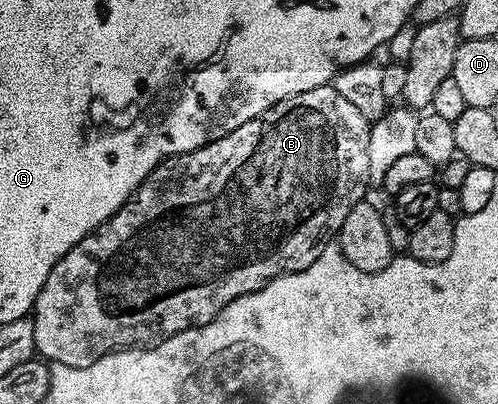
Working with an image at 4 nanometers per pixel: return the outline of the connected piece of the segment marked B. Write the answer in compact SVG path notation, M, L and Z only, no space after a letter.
M334 85L318 86L317 88L309 88L309 92L297 92L297 96L289 96L285 100L281 100L277 104L273 104L273 108L269 108L261 116L257 116L253 120L249 120L245 124L241 124L241 128L237 128L233 132L229 132L224 138L213 140L209 144L205 144L201 148L197 148L188 154L175 154L172 158L164 158L159 163L158 168L147 177L139 187L135 189L135 193L131 195L128 202L120 208L112 218L105 220L102 226L98 226L94 232L87 234L79 241L69 252L65 252L65 256L61 256L61 260L57 260L57 264L53 268L53 272L49 272L49 280L45 280L45 284L41 288L41 292L37 296L33 307L33 340L35 341L35 352L40 359L46 360L51 364L68 366L69 368L85 368L89 364L93 364L101 356L111 354L115 350L124 348L150 348L159 342L164 342L169 336L173 336L177 332L185 332L194 326L204 326L209 324L209 320L213 320L221 313L225 307L233 300L237 300L246 294L252 294L260 290L266 282L270 282L273 278L278 278L280 274L292 274L298 270L309 268L309 264L313 264L313 260L317 260L317 256L321 256L323 249L338 235L341 224L345 224L345 216L349 216L349 212L358 202L364 201L368 197L367 186L372 185L371 180L371 161L369 160L369 136L371 135L371 123L367 121L365 116L361 116L361 112L357 112L357 108L353 104L349 104L349 100L345 100L345 96L341 96L341 92L337 92Z

